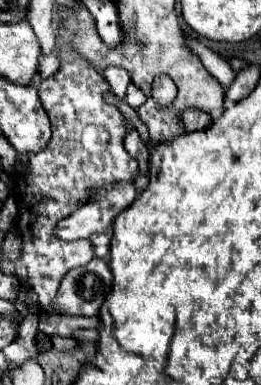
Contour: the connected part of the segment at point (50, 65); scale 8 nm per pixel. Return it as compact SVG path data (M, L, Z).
M55 53L41 57L41 65L39 65L39 75L41 75L41 79L47 79L49 75L53 75L53 73L57 71L57 67L59 67L59 59L57 59Z

